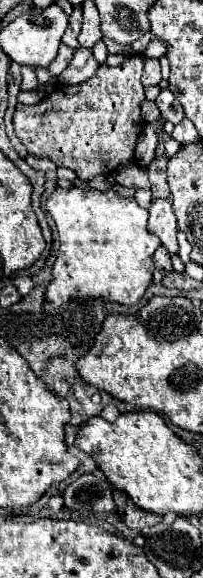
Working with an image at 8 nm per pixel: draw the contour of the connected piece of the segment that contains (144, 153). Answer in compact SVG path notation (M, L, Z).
M146 126L144 132L140 134L138 142L136 142L136 160L142 166L148 166L154 160L154 146L158 144L158 136L156 136L156 128Z

